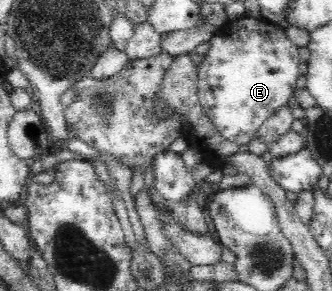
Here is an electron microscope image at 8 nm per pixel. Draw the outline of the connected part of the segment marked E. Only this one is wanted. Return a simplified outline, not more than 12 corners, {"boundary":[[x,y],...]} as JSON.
{"boundary":[[227,21],[197,95],[226,140],[247,144],[293,97],[301,60],[286,30]]}

